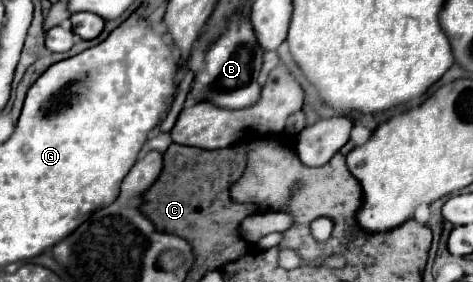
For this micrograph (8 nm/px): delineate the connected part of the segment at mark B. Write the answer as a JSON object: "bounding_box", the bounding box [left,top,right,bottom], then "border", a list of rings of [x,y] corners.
{"bounding_box":[187,18,263,110],"border":[[[231,18],[227,32],[223,38],[219,38],[205,56],[205,66],[195,74],[195,84],[187,96],[187,106],[197,102],[211,102],[221,108],[239,110],[239,108],[251,108],[261,98],[261,86],[257,82],[263,50],[259,48],[253,26],[245,18]]]}

